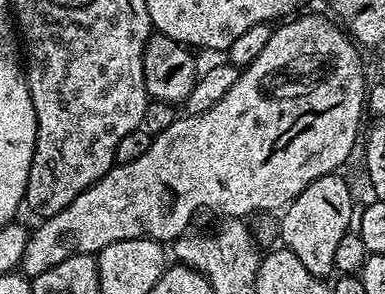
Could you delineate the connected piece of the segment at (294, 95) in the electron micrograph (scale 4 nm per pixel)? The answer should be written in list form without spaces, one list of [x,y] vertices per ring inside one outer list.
[[[299,16],[292,18],[297,20],[289,19],[284,22],[289,24],[281,23],[273,29],[270,42],[262,46],[262,54],[258,54],[258,58],[254,58],[254,62],[250,62],[248,67],[241,71],[238,82],[234,82],[234,86],[230,86],[230,90],[222,94],[222,102],[218,102],[218,106],[210,106],[210,110],[202,114],[193,116],[184,114],[176,118],[172,125],[166,127],[166,130],[153,135],[152,145],[150,150],[146,150],[146,154],[134,158],[134,162],[116,164],[98,182],[82,190],[82,194],[78,194],[78,198],[74,198],[74,202],[70,202],[66,210],[58,210],[58,214],[43,217],[39,221],[40,225],[36,229],[34,227],[31,229],[28,246],[18,265],[19,271],[31,278],[42,274],[42,270],[50,270],[50,266],[58,266],[58,262],[66,262],[66,258],[95,256],[97,252],[110,246],[110,242],[138,240],[144,237],[157,240],[160,236],[172,236],[175,240],[179,240],[180,237],[176,232],[184,235],[180,230],[180,224],[190,224],[196,208],[213,208],[214,211],[221,212],[221,217],[224,218],[249,218],[248,216],[254,215],[255,212],[277,211],[276,213],[279,213],[287,208],[294,198],[298,198],[298,194],[302,194],[302,190],[306,190],[310,182],[323,176],[333,175],[337,170],[343,169],[357,151],[356,135],[360,132],[360,115],[363,117],[366,112],[366,79],[364,80],[364,64],[360,61],[362,52],[356,41],[335,19],[327,20],[324,16]]]

